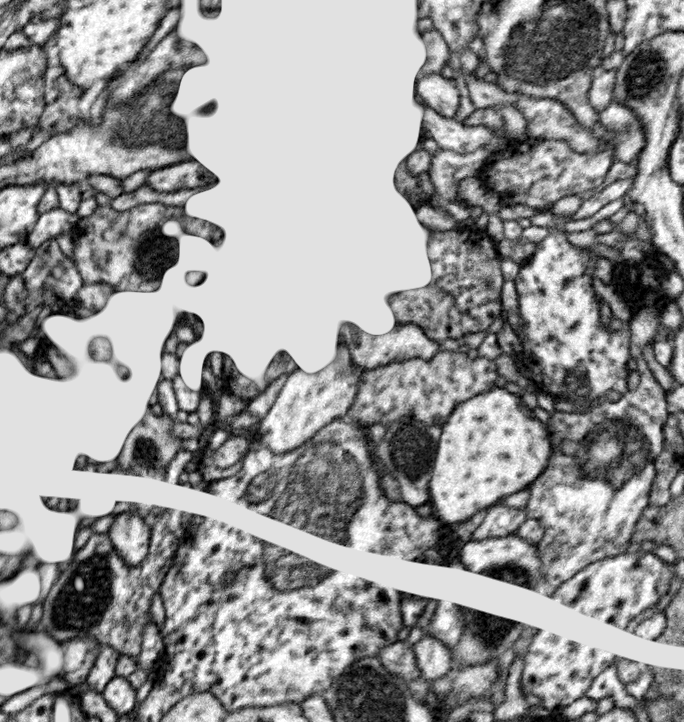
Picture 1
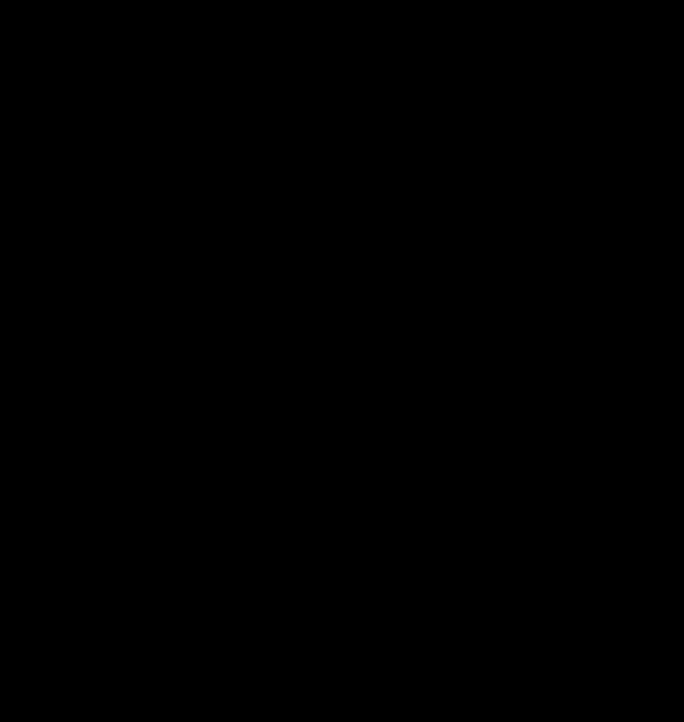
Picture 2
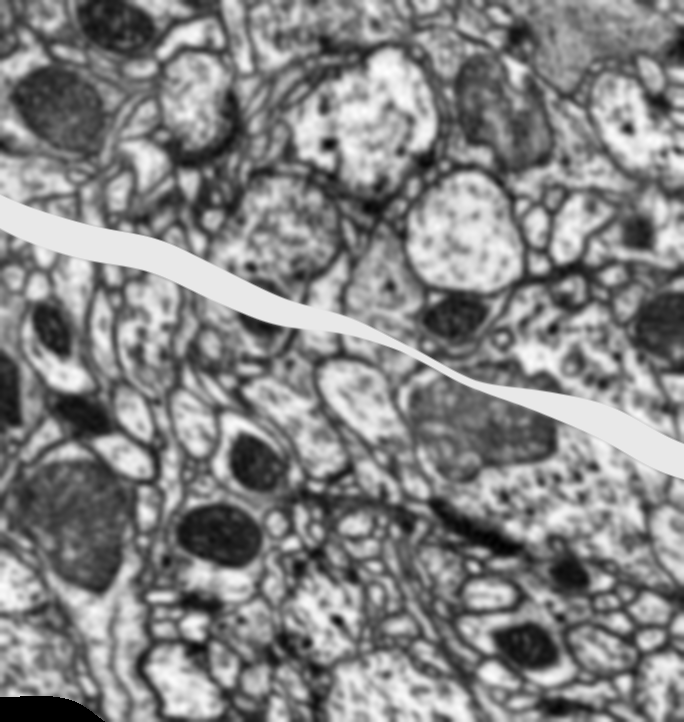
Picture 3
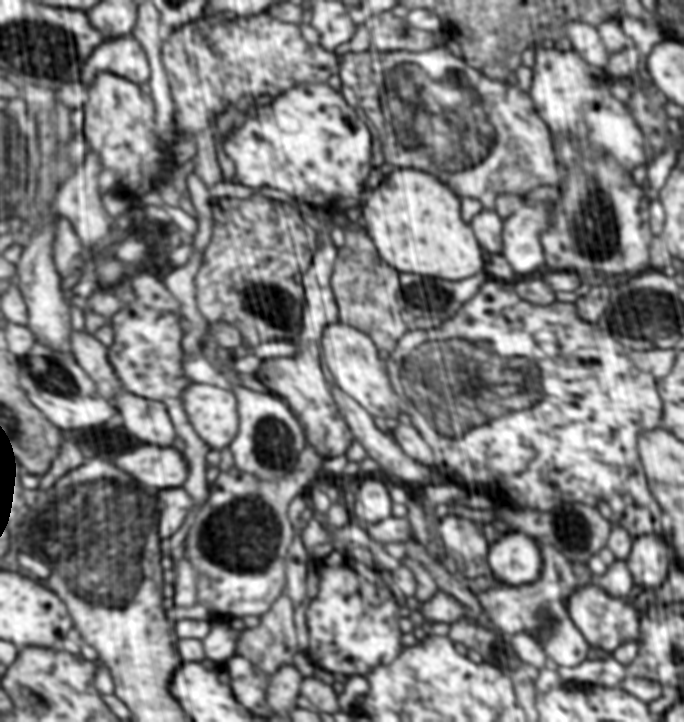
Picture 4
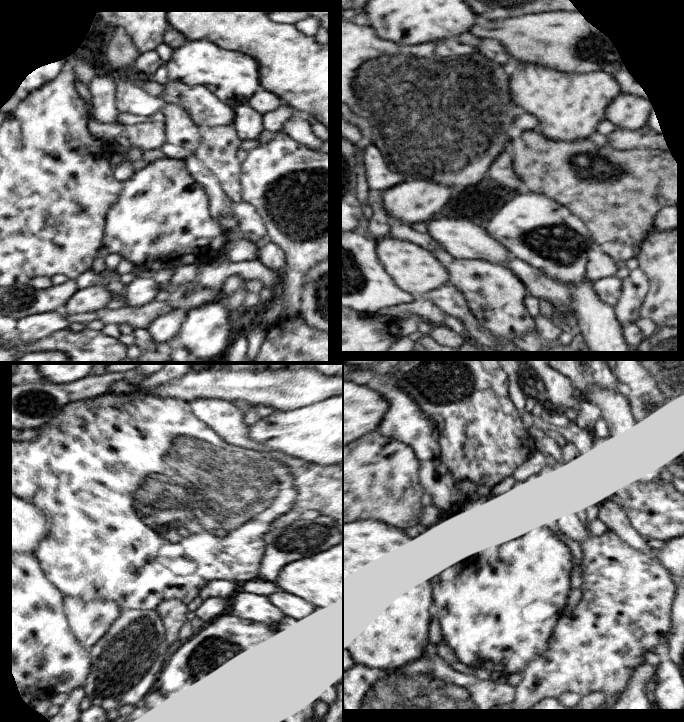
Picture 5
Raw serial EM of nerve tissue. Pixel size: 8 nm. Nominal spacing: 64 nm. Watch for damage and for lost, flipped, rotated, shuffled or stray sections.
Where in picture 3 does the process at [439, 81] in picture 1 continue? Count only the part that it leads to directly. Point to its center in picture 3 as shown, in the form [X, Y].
[119, 190]

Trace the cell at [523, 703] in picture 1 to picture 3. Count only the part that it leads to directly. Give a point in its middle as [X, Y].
[498, 111]

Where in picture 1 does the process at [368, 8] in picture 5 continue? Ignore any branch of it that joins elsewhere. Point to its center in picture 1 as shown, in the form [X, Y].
[97, 40]

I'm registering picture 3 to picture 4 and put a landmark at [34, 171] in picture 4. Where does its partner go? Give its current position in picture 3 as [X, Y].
[106, 123]

